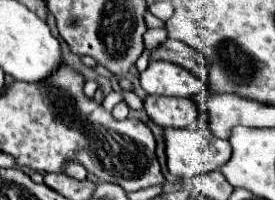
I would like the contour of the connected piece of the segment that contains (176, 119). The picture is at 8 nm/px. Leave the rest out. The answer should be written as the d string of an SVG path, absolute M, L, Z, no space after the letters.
M148 95L144 99L144 109L160 127L190 127L198 119L198 105L194 99Z

